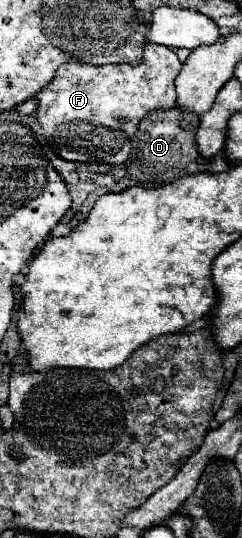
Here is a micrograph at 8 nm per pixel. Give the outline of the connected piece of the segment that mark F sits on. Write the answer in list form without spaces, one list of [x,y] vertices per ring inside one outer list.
[[[145,44],[139,64],[109,64],[109,66],[91,66],[91,64],[61,64],[55,72],[55,78],[37,92],[39,106],[35,110],[37,122],[43,126],[43,136],[51,142],[53,150],[71,162],[99,162],[99,164],[123,164],[129,156],[129,136],[137,132],[139,120],[157,108],[175,106],[175,78],[181,70],[181,62],[173,50],[159,44]]]

